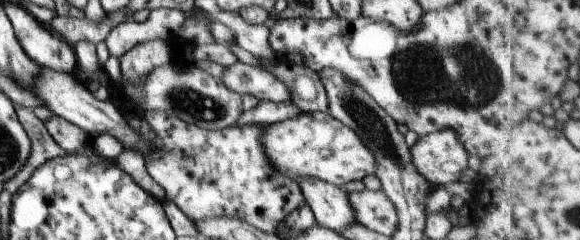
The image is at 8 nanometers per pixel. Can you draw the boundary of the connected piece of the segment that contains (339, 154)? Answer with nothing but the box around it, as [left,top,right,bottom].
[262,111,376,187]

